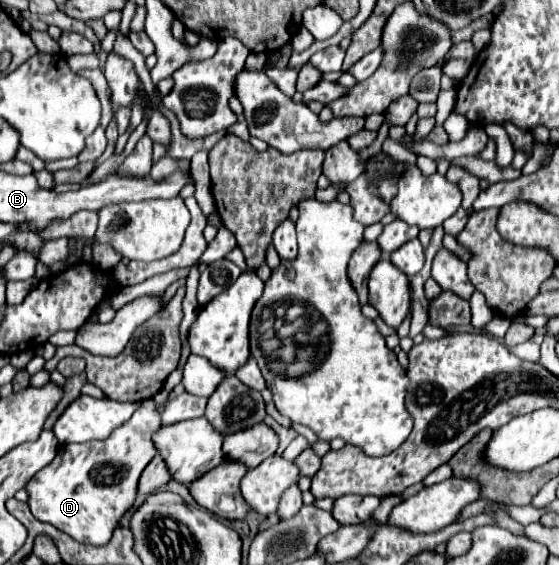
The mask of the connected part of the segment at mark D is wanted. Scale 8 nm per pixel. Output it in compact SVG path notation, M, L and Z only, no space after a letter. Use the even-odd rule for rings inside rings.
M153 398L141 402L129 423L113 431L105 441L61 445L55 459L39 469L25 485L31 513L45 523L59 527L73 539L89 545L105 545L121 515L133 505L137 479L157 453L153 435L161 427L161 413Z

